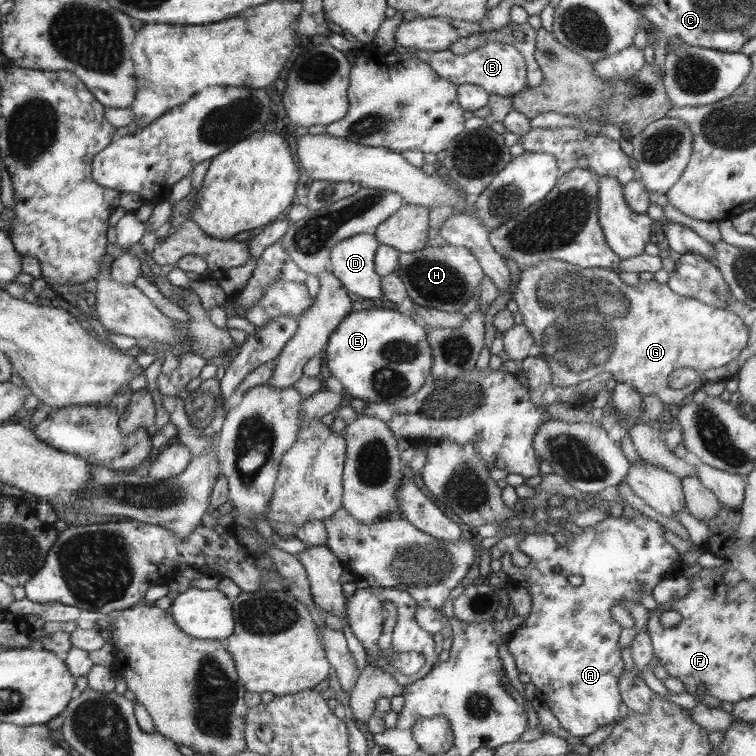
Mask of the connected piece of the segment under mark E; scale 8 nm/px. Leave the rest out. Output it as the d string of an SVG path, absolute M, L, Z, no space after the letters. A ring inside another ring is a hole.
M353 310L330 335L326 346L326 364L331 374L342 383L348 397L374 403L401 401L421 390L432 374L434 352L426 340L426 333L426 327L418 326L408 315L400 314L400 310Z

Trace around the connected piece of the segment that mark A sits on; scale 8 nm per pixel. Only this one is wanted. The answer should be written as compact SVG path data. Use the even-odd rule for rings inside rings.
M635 511L635 514L632 518L609 515L594 526L582 527L580 534L574 533L574 537L567 538L562 546L551 534L528 533L517 545L518 552L529 557L530 563L524 567L514 565L509 552L499 558L509 585L514 588L526 588L532 597L532 612L508 638L508 651L516 660L519 673L526 673L532 679L537 698L550 708L562 728L579 738L612 724L620 712L618 684L621 676L624 676L624 662L620 658L618 636L622 628L614 618L612 609L623 601L641 604L641 598L644 595L652 595L659 582L683 576L681 556L676 548L664 539L664 526L640 511ZM554 568L560 568L560 574L554 572ZM574 574L582 576L583 582L580 586L570 585L568 576Z

